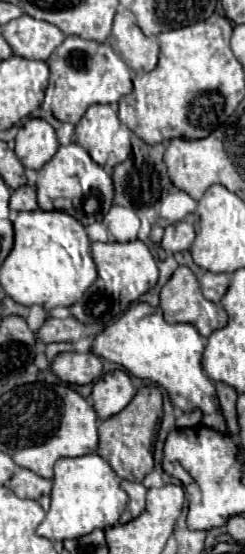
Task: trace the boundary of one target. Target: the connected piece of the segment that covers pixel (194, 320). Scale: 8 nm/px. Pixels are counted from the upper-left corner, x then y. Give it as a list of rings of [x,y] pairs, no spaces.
[[[185,265],[163,285],[159,297],[167,323],[191,323],[203,337],[225,325],[223,309],[201,295],[197,277]]]

